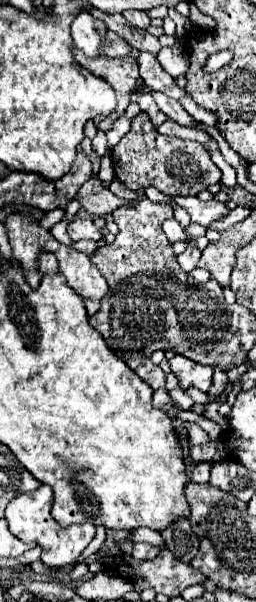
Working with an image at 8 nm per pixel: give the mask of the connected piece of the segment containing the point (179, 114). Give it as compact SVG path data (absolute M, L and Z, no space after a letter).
M152 92L152 96L154 96L158 108L160 108L170 120L178 122L180 126L188 126L188 128L196 128L196 126L198 126L198 122L178 104L178 100L172 100L172 98L164 96L162 92Z

